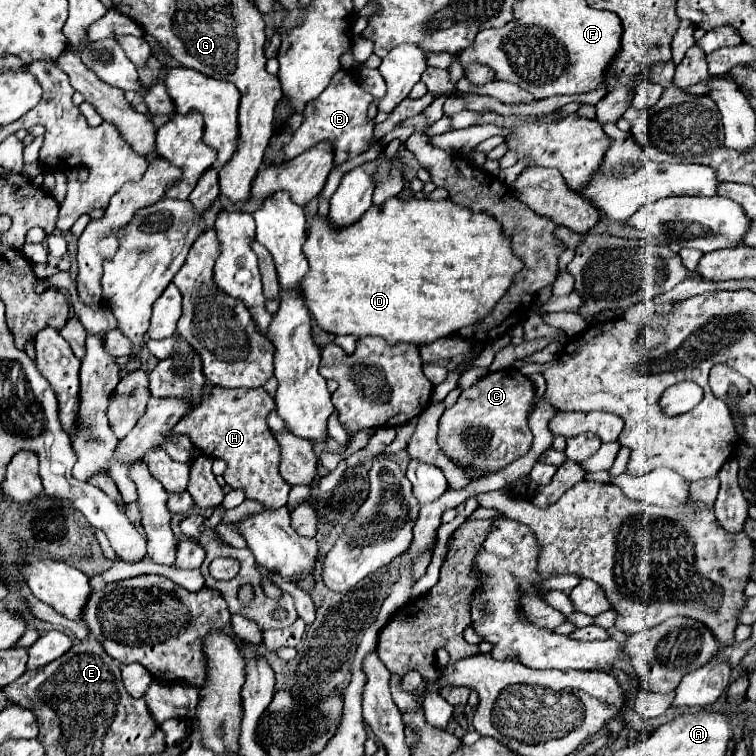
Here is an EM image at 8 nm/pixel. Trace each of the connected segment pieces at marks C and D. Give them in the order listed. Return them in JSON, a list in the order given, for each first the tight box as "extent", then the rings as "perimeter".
[{"extent":[437,368,533,480],"perimeter":[[[505,368],[505,370],[499,370],[499,372],[489,372],[479,382],[475,382],[471,388],[463,390],[459,400],[451,408],[447,408],[443,412],[443,416],[439,418],[439,436],[437,436],[437,440],[439,440],[441,452],[449,460],[453,460],[459,468],[463,468],[463,474],[469,480],[499,472],[501,468],[505,468],[513,460],[521,458],[531,448],[533,434],[527,428],[527,410],[529,410],[531,400],[533,400],[533,384],[519,370]]]},{"extent":[299,196,521,344],"perimeter":[[[399,196],[387,198],[381,206],[371,206],[361,220],[353,222],[353,226],[347,228],[339,228],[335,230],[335,226],[329,222],[329,216],[321,216],[315,214],[309,226],[309,234],[303,246],[303,254],[309,260],[309,274],[299,282],[299,290],[303,294],[305,306],[311,312],[313,320],[317,322],[317,326],[325,332],[331,334],[355,334],[359,338],[363,336],[383,336],[387,342],[395,344],[395,342],[411,342],[411,344],[431,344],[437,338],[445,338],[457,330],[461,330],[463,326],[473,326],[475,322],[479,322],[481,318],[485,318],[493,306],[501,300],[501,296],[505,294],[505,290],[511,286],[513,274],[517,274],[521,270],[521,260],[513,256],[513,252],[509,250],[509,238],[505,238],[505,234],[501,234],[501,224],[493,222],[493,218],[489,218],[487,214],[481,212],[471,212],[465,210],[457,204],[453,204],[451,200],[427,200],[427,198],[409,198],[409,200],[401,200]]]}]

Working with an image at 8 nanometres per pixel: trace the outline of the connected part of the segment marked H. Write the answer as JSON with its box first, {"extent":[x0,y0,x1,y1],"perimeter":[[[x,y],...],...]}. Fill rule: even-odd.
{"extent":[173,386,291,508],"perimeter":[[[215,386],[215,402],[203,402],[197,410],[183,416],[173,430],[187,434],[205,456],[225,460],[225,482],[231,488],[243,490],[249,500],[257,500],[265,508],[281,508],[287,506],[291,486],[279,474],[281,450],[267,426],[267,416],[273,408],[275,400],[263,388],[227,390]]]}

